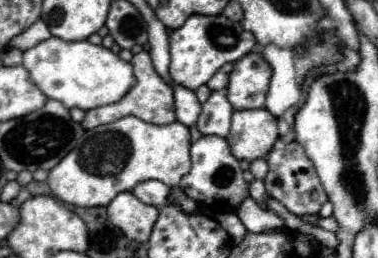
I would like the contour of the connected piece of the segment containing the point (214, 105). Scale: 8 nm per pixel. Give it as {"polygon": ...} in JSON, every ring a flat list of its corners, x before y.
{"polygon":[[213,91,211,97,203,103,203,111,197,121,197,129,203,135,219,135,227,137,231,125,233,107,225,95,225,91]]}

